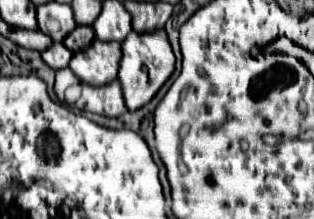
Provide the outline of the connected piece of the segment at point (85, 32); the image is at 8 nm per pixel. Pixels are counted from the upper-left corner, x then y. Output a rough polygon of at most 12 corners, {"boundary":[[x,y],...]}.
{"boundary":[[76,26],[64,40],[72,52],[94,42],[92,26]]}

